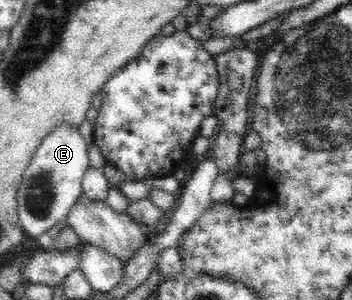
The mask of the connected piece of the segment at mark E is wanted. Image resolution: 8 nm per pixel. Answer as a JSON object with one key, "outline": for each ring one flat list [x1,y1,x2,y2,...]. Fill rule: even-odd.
{"outline":[[60,124,39,143,34,157,23,171,17,191,17,212,24,231,38,237,57,223,65,222,67,213,83,193,81,186,89,168,88,143,74,124]]}

